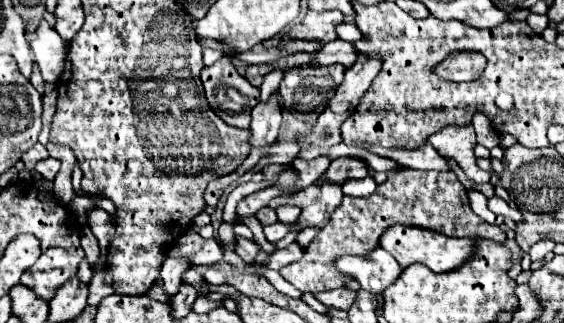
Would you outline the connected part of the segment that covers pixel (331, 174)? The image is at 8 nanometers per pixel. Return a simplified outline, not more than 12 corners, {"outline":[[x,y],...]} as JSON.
{"outline":[[336,158],[314,182],[342,186],[368,176],[360,158]]}

